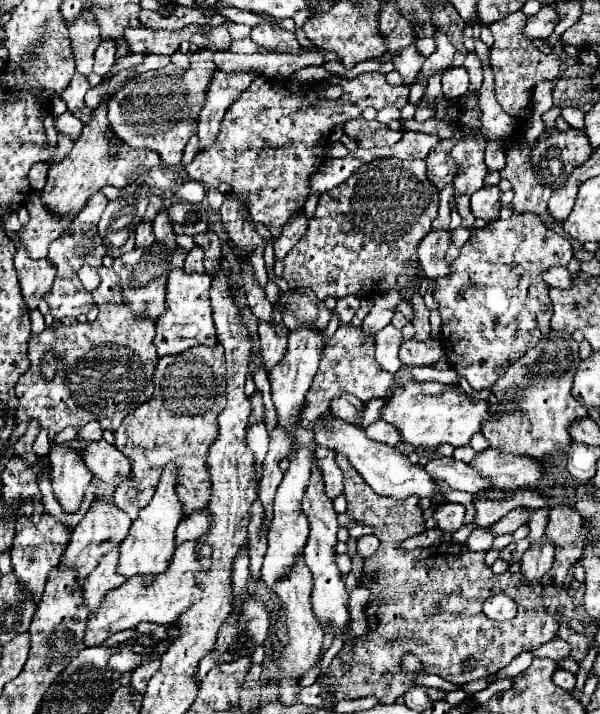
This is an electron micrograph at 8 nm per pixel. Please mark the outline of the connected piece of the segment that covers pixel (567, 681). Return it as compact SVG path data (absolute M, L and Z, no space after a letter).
M562 668L556 670L556 674L552 676L552 680L554 680L556 686L560 686L560 688L564 688L568 692L572 692L574 690L574 684L576 684L576 676L570 674L568 670L562 670Z

